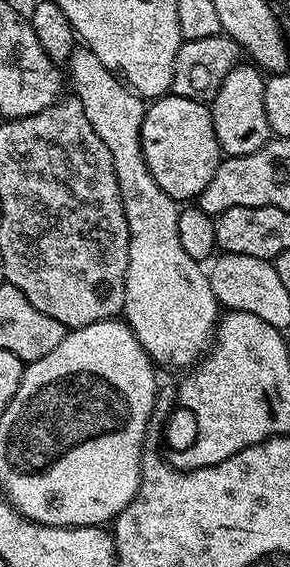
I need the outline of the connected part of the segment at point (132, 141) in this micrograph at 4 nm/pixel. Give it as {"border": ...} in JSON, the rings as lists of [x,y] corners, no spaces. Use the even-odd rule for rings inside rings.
{"border":[[[85,45],[76,46],[69,60],[69,87],[74,98],[81,101],[81,109],[85,109],[85,117],[89,117],[89,125],[97,132],[97,137],[105,141],[105,149],[113,157],[113,169],[117,173],[117,189],[121,189],[121,205],[125,209],[125,217],[129,225],[129,265],[125,273],[125,301],[121,312],[122,318],[133,329],[137,341],[145,349],[156,368],[176,367],[186,372],[194,368],[206,356],[213,346],[213,336],[221,318],[221,308],[211,288],[208,272],[201,268],[200,260],[189,257],[177,238],[177,217],[181,207],[176,200],[165,193],[153,181],[153,173],[149,173],[147,162],[141,149],[141,125],[145,103],[136,95],[114,71],[109,70],[101,61],[97,61],[94,53]]]}

